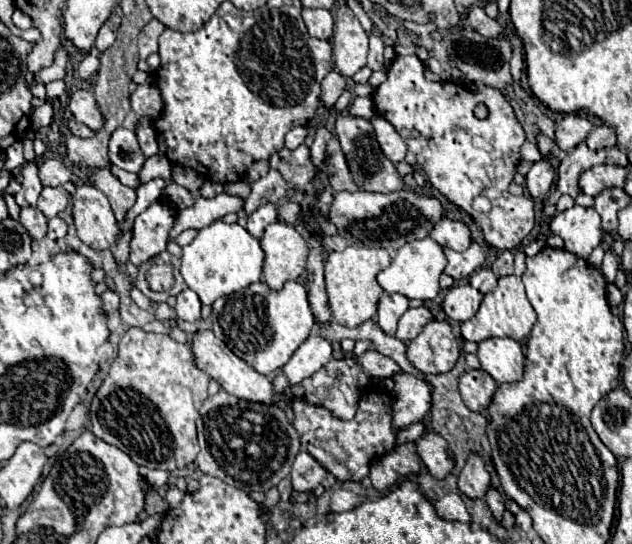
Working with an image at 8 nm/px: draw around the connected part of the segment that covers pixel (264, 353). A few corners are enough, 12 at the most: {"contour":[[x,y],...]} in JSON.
{"contour":[[265,282],[213,302],[217,338],[259,374],[315,324],[307,290]]}

